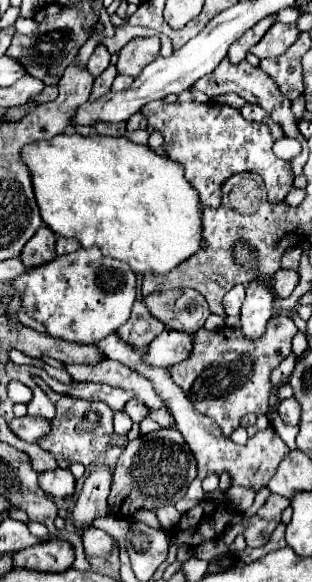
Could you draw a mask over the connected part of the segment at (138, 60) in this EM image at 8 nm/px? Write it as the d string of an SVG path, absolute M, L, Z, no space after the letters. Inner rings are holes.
M132 38L118 56L116 68L126 76L140 76L142 68L150 64L160 54L160 44L156 38Z

